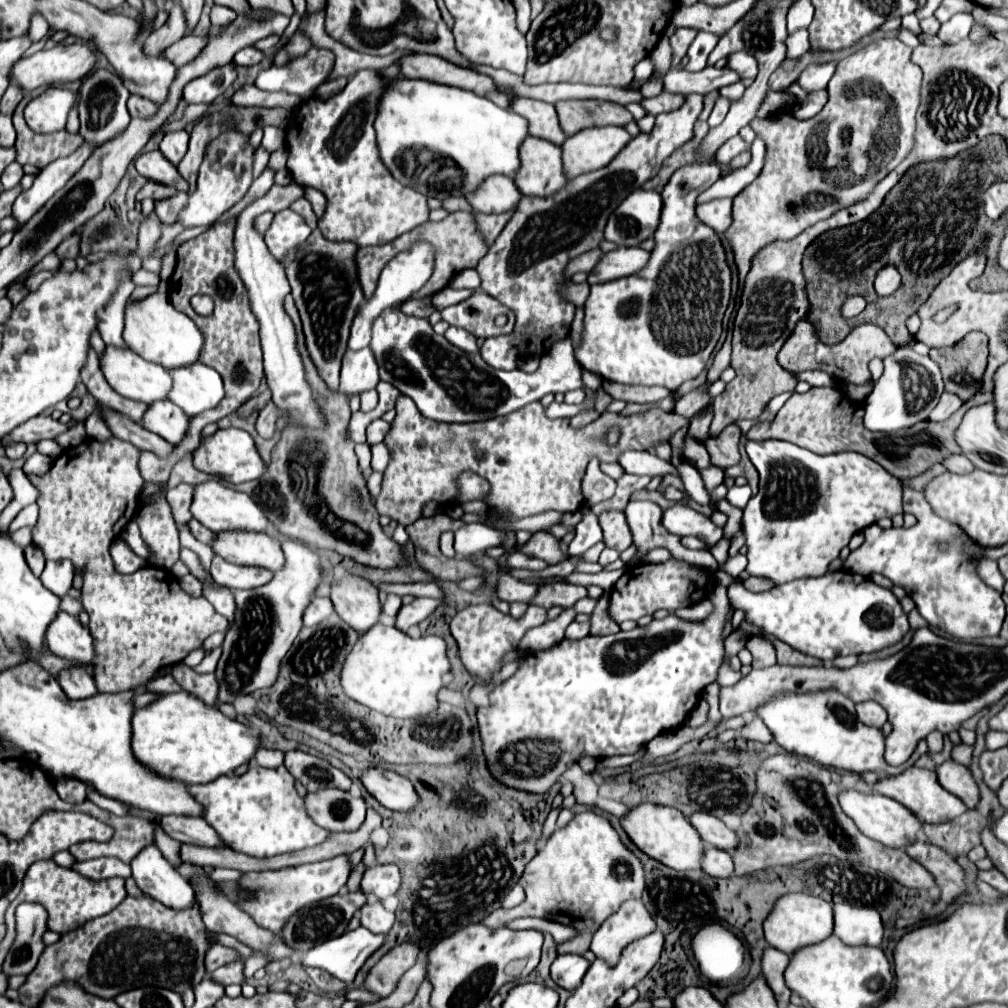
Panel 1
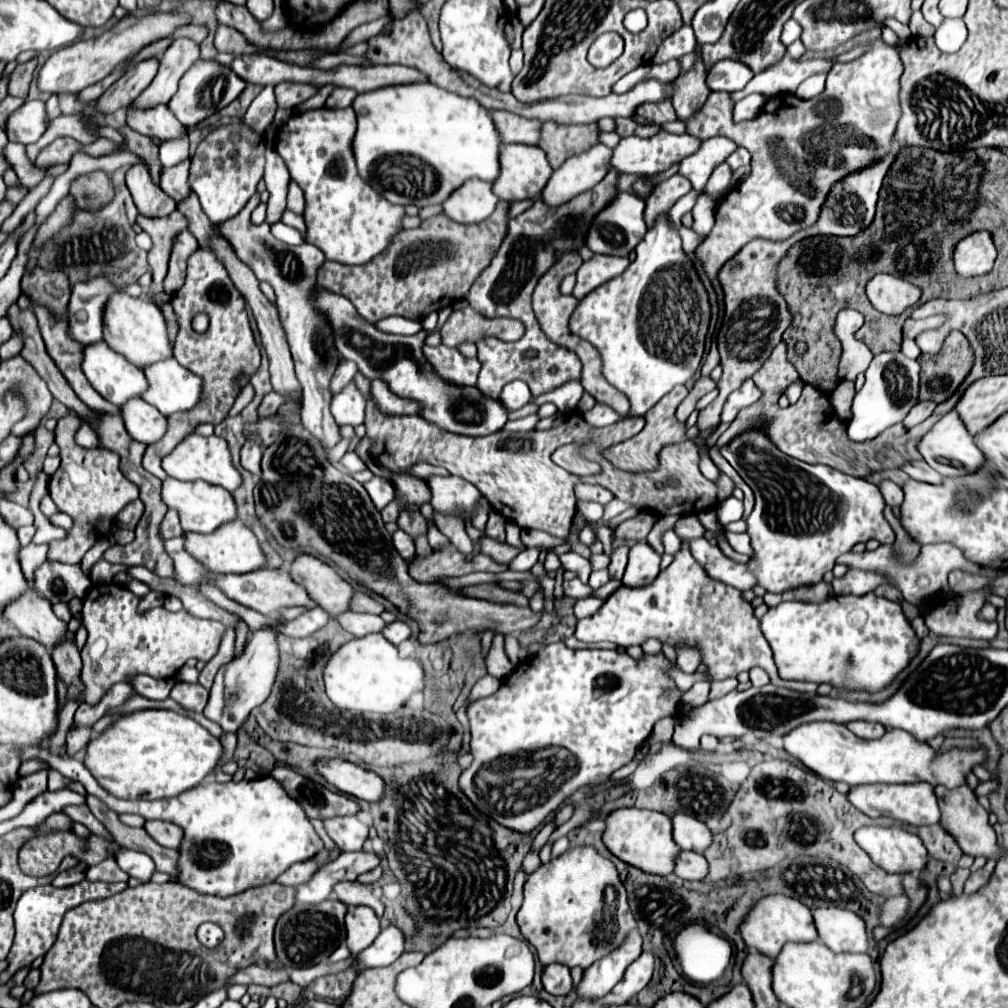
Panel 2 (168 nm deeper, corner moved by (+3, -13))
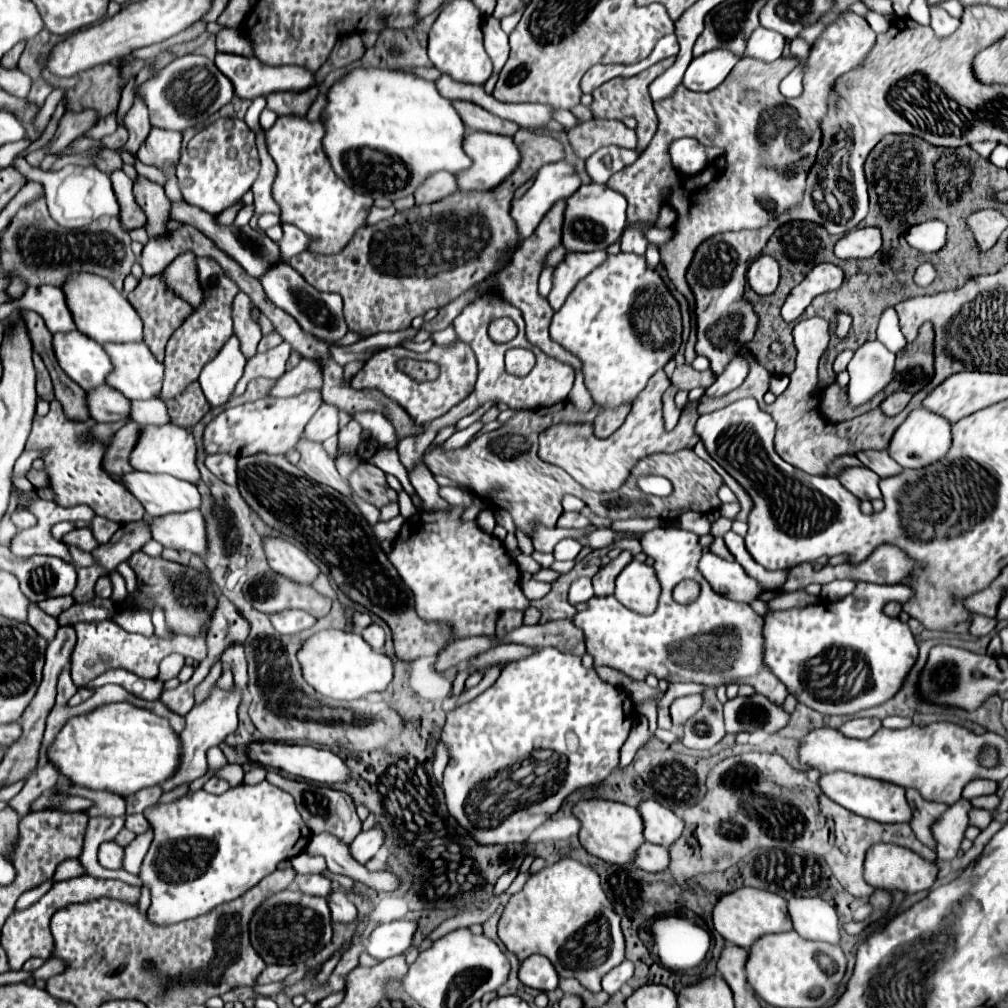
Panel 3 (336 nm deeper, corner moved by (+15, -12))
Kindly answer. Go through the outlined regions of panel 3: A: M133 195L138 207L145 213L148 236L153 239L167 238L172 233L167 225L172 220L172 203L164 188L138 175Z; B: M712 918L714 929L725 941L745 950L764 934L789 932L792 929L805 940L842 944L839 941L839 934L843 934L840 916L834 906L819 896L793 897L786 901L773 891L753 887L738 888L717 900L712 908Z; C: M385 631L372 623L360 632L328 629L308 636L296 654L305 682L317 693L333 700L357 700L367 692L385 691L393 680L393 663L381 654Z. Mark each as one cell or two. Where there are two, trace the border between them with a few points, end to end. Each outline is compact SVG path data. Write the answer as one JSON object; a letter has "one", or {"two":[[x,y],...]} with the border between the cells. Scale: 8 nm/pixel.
{"A":"one","B":{"two":[[786,901],[785,911],[793,928]]},"C":{"two":[[359,632],[359,635],[374,651],[380,652]]}}

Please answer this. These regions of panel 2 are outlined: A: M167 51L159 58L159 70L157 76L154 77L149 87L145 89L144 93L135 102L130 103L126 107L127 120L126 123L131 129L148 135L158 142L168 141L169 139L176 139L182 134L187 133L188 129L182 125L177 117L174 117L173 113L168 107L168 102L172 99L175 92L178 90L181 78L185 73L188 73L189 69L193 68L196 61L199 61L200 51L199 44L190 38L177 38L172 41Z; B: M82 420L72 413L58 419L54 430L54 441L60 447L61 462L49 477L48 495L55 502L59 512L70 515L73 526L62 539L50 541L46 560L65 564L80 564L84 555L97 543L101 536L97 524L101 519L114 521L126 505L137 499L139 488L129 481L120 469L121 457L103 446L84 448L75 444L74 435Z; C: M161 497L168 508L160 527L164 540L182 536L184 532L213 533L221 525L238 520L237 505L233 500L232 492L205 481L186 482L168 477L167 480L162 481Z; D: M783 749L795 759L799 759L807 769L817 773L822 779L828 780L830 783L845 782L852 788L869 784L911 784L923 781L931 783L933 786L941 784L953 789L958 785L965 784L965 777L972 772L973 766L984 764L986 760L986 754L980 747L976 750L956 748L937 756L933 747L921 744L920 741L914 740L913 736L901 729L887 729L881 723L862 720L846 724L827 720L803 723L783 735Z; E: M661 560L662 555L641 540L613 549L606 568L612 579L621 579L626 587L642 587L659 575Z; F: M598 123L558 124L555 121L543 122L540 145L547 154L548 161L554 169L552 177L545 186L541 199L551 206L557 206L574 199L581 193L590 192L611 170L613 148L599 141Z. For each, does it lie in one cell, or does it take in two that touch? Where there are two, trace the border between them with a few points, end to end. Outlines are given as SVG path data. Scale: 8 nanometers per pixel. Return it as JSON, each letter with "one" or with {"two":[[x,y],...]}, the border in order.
{"A":{"two":[[134,102],[137,106],[143,108],[159,102],[167,104]]},"B":"one","C":{"two":[[168,508],[172,508],[178,514],[180,527],[184,531]]},"D":{"two":[[846,724],[855,734],[861,738],[868,739],[878,738],[887,729]]},"E":{"two":[[630,545],[627,562],[622,579]]},"F":{"two":[[599,143],[597,142],[576,154],[572,154],[554,169]]}}

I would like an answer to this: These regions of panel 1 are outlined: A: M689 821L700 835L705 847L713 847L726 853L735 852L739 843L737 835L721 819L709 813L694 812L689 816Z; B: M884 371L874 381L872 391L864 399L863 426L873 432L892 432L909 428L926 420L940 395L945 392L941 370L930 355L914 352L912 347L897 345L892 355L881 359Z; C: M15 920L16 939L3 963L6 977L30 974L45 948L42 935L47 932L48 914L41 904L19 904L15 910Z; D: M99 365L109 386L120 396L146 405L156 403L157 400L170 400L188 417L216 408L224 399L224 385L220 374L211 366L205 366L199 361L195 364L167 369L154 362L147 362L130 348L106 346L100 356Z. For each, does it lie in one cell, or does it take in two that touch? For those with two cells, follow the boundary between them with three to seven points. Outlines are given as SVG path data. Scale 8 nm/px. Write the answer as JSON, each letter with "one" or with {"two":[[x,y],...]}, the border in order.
{"A":"one","B":"one","C":"one","D":{"two":[[168,369],[167,371],[171,378],[171,388],[167,392],[167,399]]}}

